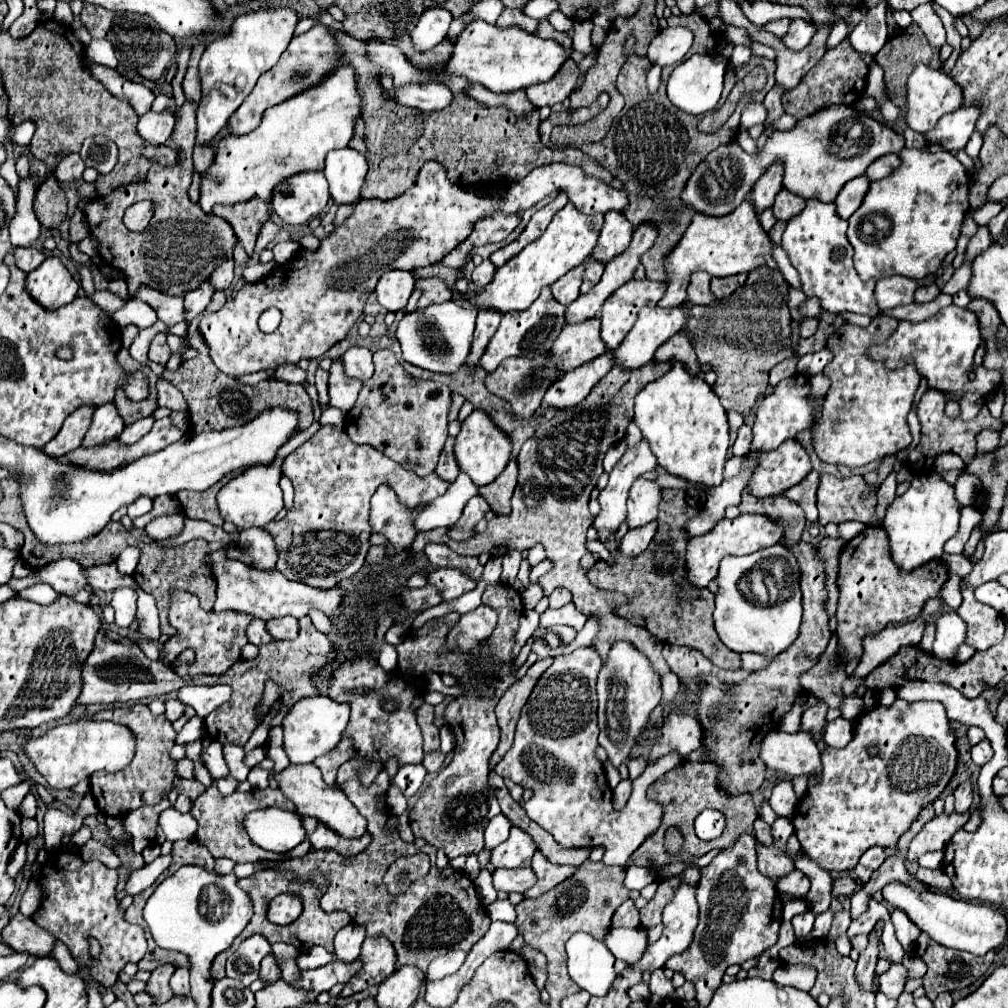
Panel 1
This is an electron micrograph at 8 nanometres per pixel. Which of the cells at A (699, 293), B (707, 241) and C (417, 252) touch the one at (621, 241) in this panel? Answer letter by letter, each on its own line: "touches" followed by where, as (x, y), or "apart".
A: apart
B: apart
C: touches (613, 209)

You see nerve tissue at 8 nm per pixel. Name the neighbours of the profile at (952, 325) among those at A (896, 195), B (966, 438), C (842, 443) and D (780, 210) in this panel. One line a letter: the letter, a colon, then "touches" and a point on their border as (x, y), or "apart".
A: apart
B: touches (936, 388)
C: touches (883, 360)
D: apart

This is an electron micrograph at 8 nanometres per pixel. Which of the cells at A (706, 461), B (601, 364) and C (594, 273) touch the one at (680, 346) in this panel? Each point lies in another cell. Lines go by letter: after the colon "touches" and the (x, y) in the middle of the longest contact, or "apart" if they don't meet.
A: touches (686, 367)
B: apart
C: apart

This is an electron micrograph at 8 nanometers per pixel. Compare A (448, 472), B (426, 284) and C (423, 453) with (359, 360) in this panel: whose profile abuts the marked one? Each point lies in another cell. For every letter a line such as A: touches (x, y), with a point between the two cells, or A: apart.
A: apart
B: apart
C: touches (373, 368)

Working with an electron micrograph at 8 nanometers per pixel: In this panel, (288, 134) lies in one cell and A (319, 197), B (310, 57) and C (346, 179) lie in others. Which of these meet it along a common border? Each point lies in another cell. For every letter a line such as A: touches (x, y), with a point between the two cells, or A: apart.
A: touches (290, 178)
B: touches (283, 101)
C: touches (328, 152)

